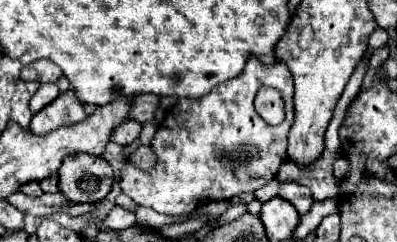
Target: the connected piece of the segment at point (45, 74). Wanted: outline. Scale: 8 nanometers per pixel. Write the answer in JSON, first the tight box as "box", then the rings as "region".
{"box":[32,60,62,82],"region":[[[38,60],[32,64],[32,68],[36,70],[40,82],[56,82],[62,76],[62,70],[56,64],[52,64],[50,60]]]}

